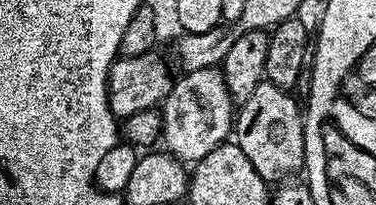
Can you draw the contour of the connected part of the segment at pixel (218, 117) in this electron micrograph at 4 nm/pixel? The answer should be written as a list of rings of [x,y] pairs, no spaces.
[[[219,67],[184,72],[181,77],[162,105],[162,144],[177,160],[195,162],[229,139],[234,128],[234,101]]]

